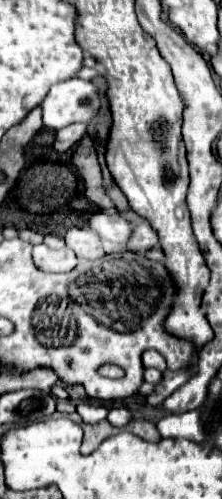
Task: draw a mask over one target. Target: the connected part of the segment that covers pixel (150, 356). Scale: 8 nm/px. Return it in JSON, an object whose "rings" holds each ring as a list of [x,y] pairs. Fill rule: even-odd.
{"rings":[[[145,351],[143,353],[143,365],[145,367],[155,367],[155,369],[159,369],[159,371],[163,371],[167,365],[165,365],[165,359],[157,353],[157,351]]]}

